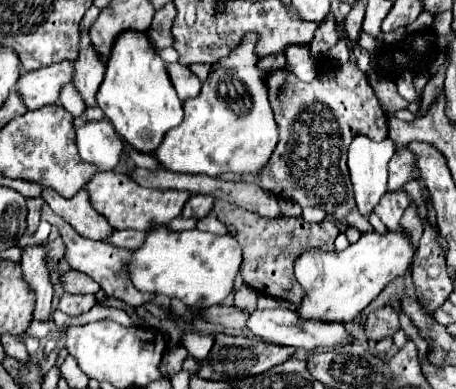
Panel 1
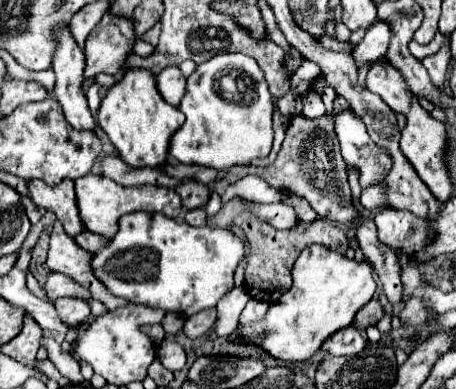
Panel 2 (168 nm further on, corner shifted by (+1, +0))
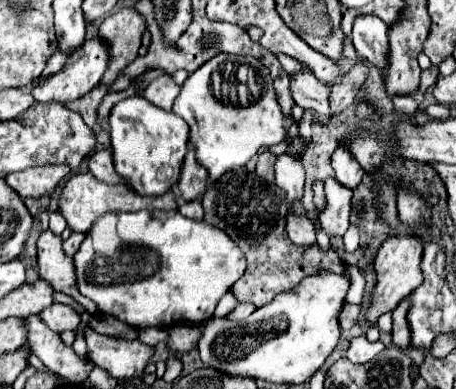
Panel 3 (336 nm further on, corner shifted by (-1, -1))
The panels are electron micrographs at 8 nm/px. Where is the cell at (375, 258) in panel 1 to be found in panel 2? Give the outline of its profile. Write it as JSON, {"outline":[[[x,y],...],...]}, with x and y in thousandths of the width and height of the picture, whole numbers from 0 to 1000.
{"outline":[[[695,627],[673,632],[656,653],[638,710],[643,735],[612,766],[612,776],[590,787],[581,817],[550,838],[529,838],[511,853],[511,869],[537,869],[568,884],[612,925],[664,931],[678,925],[730,853],[774,833],[783,797],[818,766],[827,730],[809,668],[783,674]]]}

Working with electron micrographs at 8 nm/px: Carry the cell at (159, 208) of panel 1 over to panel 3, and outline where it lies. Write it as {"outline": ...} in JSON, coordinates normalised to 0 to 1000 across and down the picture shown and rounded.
{"outline":[[[169,445],[156,450],[138,486],[134,486],[134,506],[129,506],[129,548],[143,558],[147,578],[156,584],[156,594],[173,594],[173,599],[191,599],[200,589],[200,578],[230,548],[261,548],[261,542],[309,542],[309,537],[357,537],[357,542],[375,542],[384,537],[384,512],[379,496],[362,496],[353,506],[309,506],[300,496],[292,496],[283,481],[274,476],[230,476],[217,470],[200,445]]]}

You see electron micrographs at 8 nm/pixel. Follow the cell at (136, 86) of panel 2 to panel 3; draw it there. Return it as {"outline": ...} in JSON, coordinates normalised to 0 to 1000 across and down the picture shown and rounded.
{"outline":[[[296,244],[248,275],[239,324],[252,440],[300,501],[357,501],[393,465],[414,362],[414,326],[397,301]]]}

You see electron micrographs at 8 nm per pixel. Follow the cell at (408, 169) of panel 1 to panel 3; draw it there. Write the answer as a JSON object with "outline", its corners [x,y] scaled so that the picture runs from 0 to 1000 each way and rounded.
{"outline":[[[770,573],[765,589],[752,607],[752,643],[759,648],[774,648],[785,640],[789,625],[787,584]]]}

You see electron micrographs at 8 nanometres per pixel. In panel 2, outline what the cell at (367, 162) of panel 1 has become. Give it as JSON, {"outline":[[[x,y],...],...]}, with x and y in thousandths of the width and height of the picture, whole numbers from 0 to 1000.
{"outline":[[[757,283],[735,308],[735,339],[748,365],[748,396],[757,416],[787,442],[787,473],[827,473],[857,427],[853,386],[836,386],[809,355],[800,319],[774,283]]]}

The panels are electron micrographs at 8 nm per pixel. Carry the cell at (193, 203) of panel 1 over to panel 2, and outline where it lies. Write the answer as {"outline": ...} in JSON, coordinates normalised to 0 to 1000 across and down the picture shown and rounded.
{"outline":[[[406,463],[384,488],[401,514],[401,540],[406,545],[428,540],[428,535],[445,535],[454,524],[454,514],[458,514],[458,483],[428,468],[428,463]]]}

